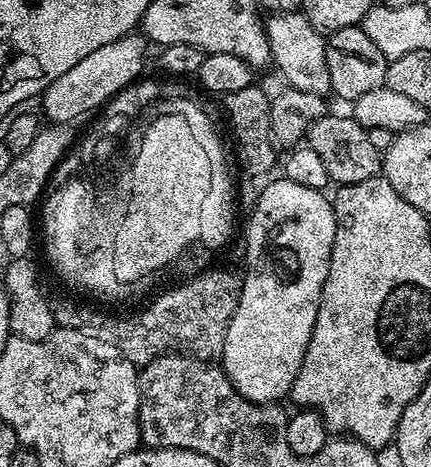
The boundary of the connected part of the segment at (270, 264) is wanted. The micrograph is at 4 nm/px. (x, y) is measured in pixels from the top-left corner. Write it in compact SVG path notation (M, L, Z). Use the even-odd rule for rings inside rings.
M280 176L277 177L277 182L272 182L260 195L256 198L256 207L252 210L252 215L248 218L248 271L242 274L242 281L240 284L240 299L238 300L238 308L234 312L234 316L230 320L230 328L226 332L226 340L224 341L224 353L222 355L222 369L227 374L228 379L234 384L236 391L242 396L246 396L246 400L251 402L271 402L273 404L279 403L279 398L287 399L292 392L292 385L294 380L298 376L298 368L302 368L302 356L306 356L306 344L310 344L310 336L314 332L314 320L318 316L318 304L320 303L320 297L322 296L322 288L326 284L326 276L330 272L330 256L332 255L332 249L334 248L334 232L336 231L336 211L333 203L330 201L329 195L323 190L315 190L314 188L305 188L302 184L294 184L294 180Z

